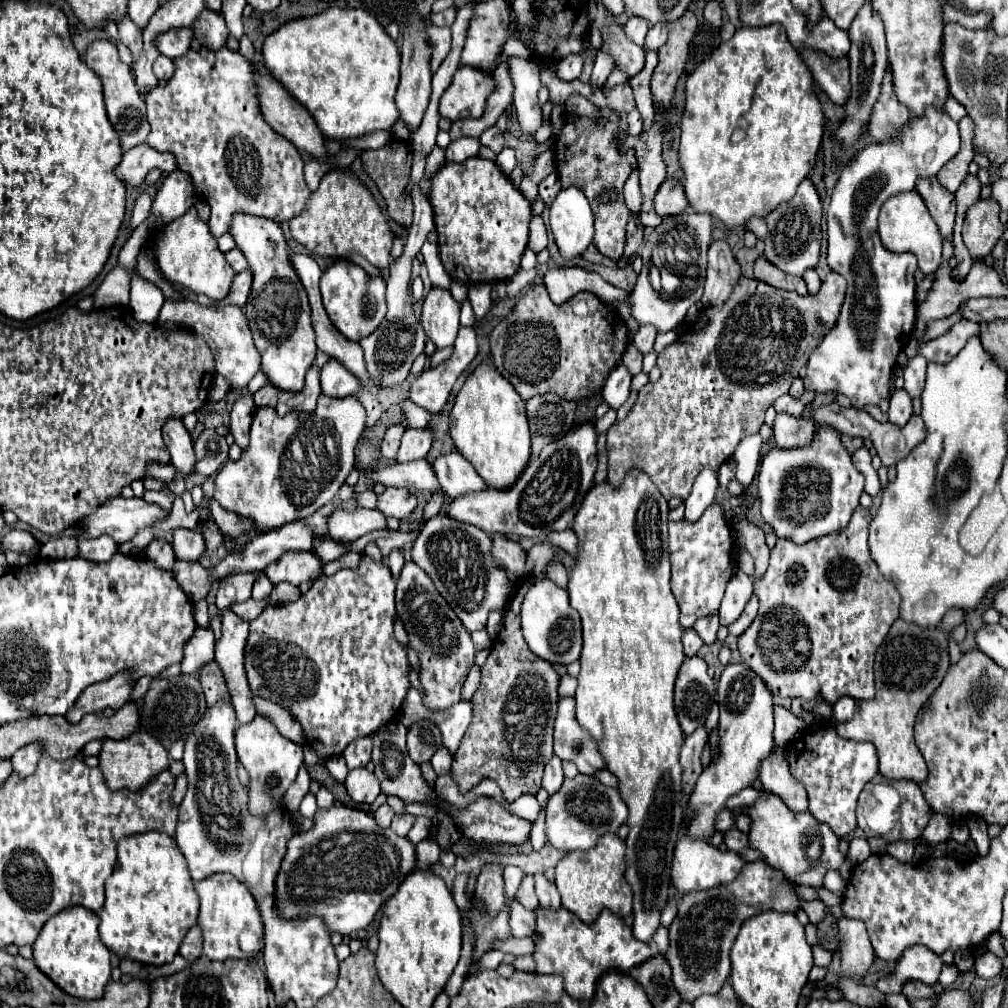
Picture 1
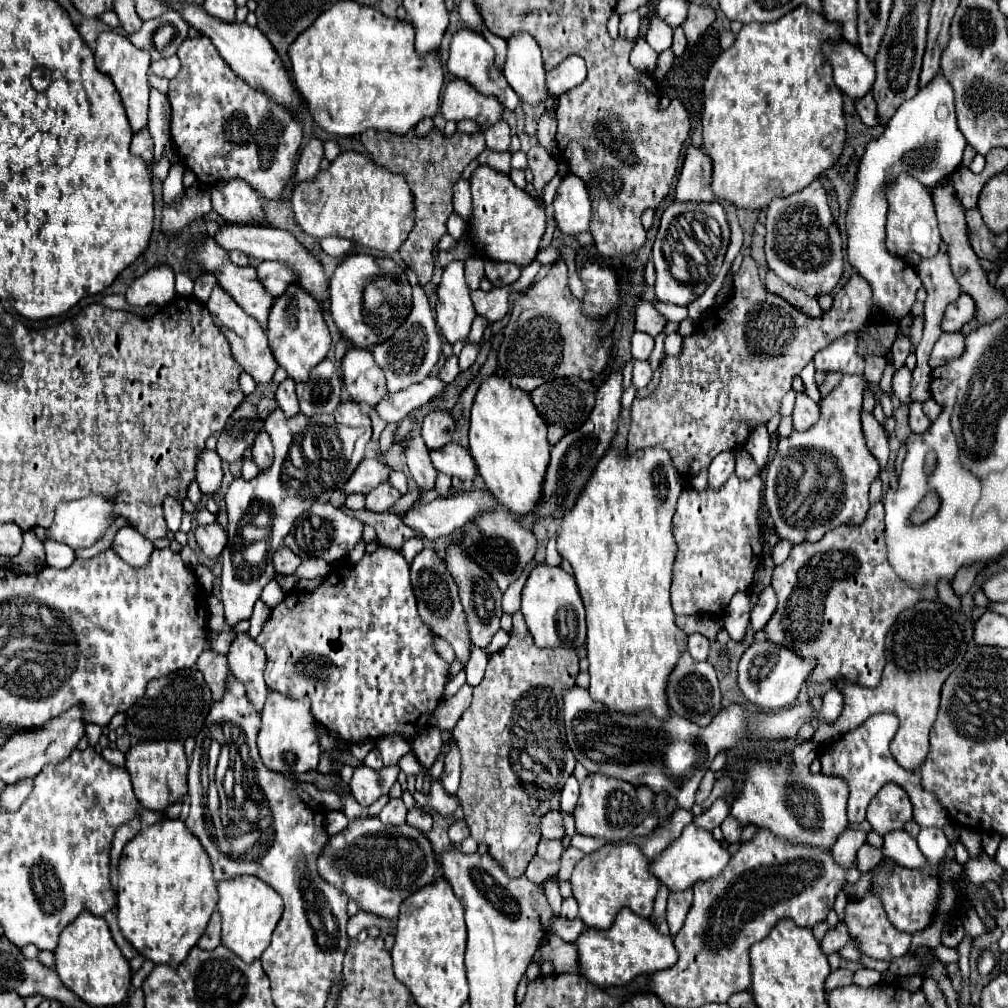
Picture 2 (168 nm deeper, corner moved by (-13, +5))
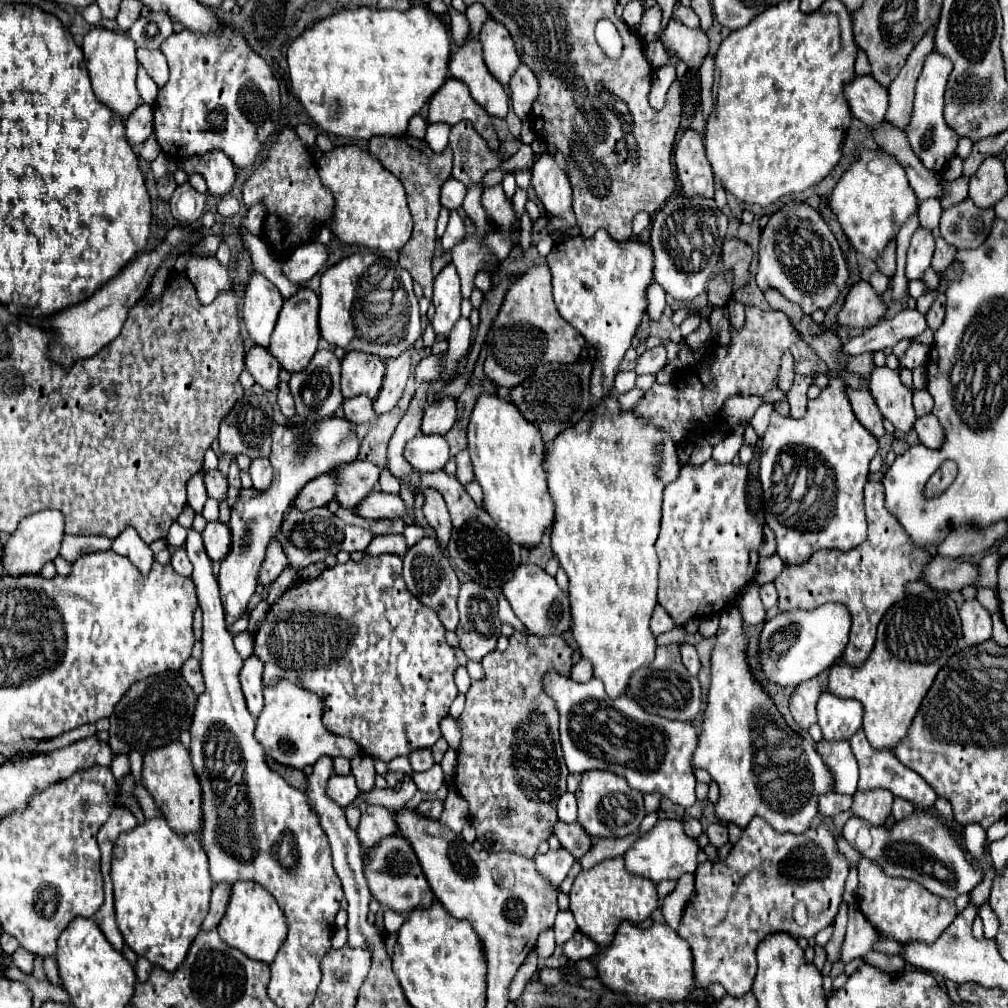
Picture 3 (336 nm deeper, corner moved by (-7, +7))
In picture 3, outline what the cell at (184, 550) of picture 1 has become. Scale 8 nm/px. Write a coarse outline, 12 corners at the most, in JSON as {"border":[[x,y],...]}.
{"border":[[209,522],[203,542],[209,558],[221,562],[231,548],[223,522]]}

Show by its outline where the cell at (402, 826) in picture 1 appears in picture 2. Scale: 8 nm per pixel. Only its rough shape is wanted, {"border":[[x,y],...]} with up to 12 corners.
{"border":[[415,806],[407,814],[407,824],[421,832],[431,830],[431,814]]}

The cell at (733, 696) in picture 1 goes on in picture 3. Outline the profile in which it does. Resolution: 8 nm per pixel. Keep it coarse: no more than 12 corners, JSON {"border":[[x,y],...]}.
{"border":[[843,604],[781,612],[761,632],[781,688],[819,676],[845,650]]}

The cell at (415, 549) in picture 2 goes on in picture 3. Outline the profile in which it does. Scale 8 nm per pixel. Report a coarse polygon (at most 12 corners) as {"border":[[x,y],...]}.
{"border":[[417,524],[405,526],[403,536],[407,548],[425,536],[425,530]]}

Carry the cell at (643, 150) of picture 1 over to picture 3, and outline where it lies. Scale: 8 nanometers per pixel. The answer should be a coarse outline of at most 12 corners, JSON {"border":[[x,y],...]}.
{"border":[[661,40],[645,44],[645,56],[653,68],[669,60]]}

